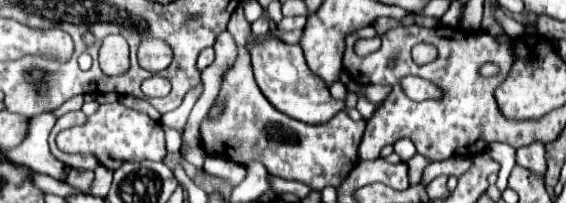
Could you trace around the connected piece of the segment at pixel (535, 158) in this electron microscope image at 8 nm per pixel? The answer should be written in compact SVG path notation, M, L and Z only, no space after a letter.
M528 144L516 150L516 164L530 168L536 174L546 172L546 158L544 158L544 144Z

